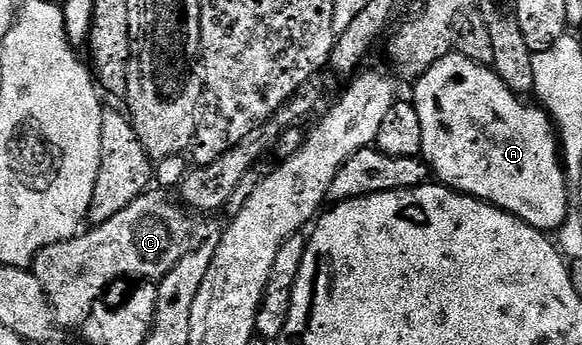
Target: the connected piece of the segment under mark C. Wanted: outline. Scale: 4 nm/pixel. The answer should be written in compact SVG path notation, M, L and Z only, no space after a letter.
M143 194L133 205L121 209L117 217L92 226L92 231L84 230L74 239L47 247L36 257L33 270L51 302L60 328L79 327L86 319L88 322L102 300L99 298L103 290L114 279L132 275L139 279L135 281L158 281L185 257L193 238L192 216L178 202L170 203L163 195L151 194Z

